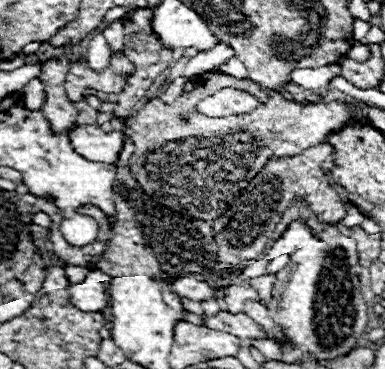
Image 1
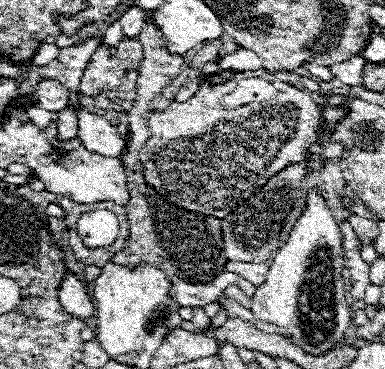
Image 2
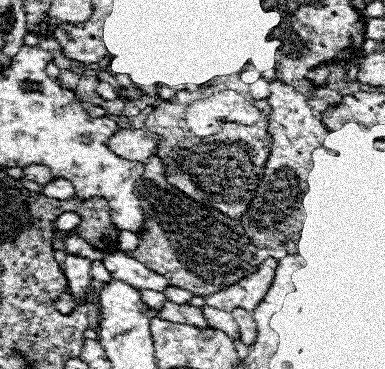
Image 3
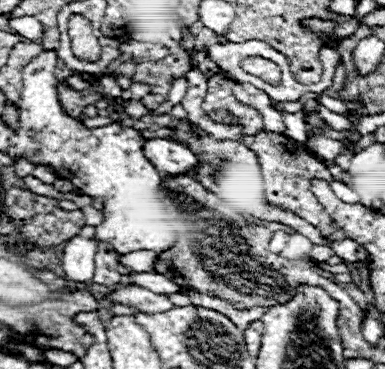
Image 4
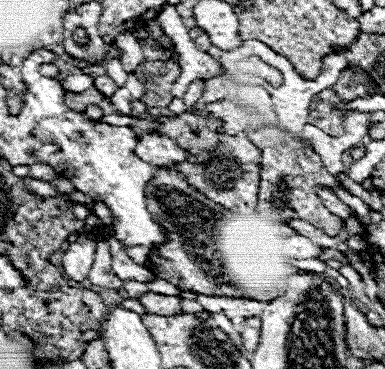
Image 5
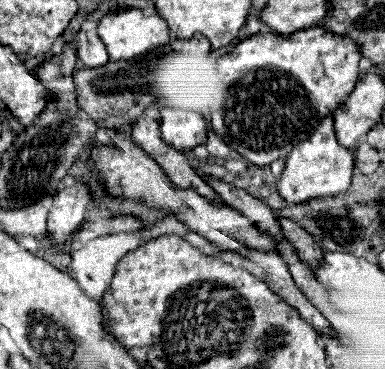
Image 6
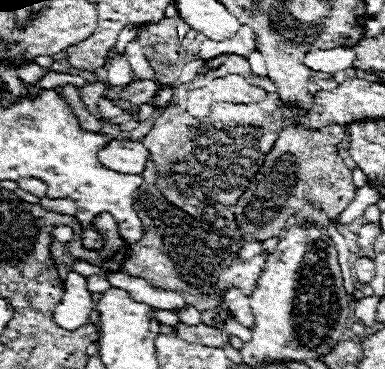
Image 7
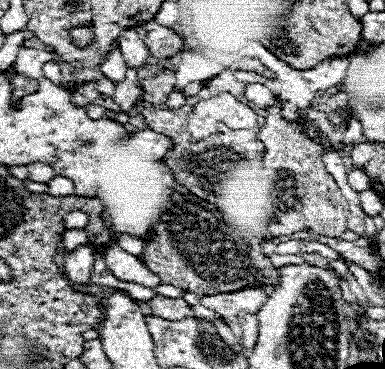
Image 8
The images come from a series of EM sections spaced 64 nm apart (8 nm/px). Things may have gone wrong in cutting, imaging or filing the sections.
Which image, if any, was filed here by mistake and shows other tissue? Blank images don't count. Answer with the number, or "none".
6

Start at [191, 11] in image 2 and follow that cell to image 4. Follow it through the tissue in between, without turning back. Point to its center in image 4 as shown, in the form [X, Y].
[218, 15]

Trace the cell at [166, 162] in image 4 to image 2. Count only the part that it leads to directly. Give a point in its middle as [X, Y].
[99, 136]

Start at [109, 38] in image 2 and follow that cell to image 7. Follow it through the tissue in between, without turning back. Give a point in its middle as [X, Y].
[119, 73]

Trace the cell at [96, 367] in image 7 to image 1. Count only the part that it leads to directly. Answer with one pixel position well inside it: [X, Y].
[110, 353]

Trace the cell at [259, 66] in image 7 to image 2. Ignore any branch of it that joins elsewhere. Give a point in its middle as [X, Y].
[245, 60]

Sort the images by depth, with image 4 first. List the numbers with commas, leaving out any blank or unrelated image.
4, 5, 8, 3, 7, 1, 2

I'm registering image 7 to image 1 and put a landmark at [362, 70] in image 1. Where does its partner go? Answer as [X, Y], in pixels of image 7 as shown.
[376, 53]

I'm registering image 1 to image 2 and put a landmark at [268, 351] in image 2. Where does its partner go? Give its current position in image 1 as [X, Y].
[284, 348]

